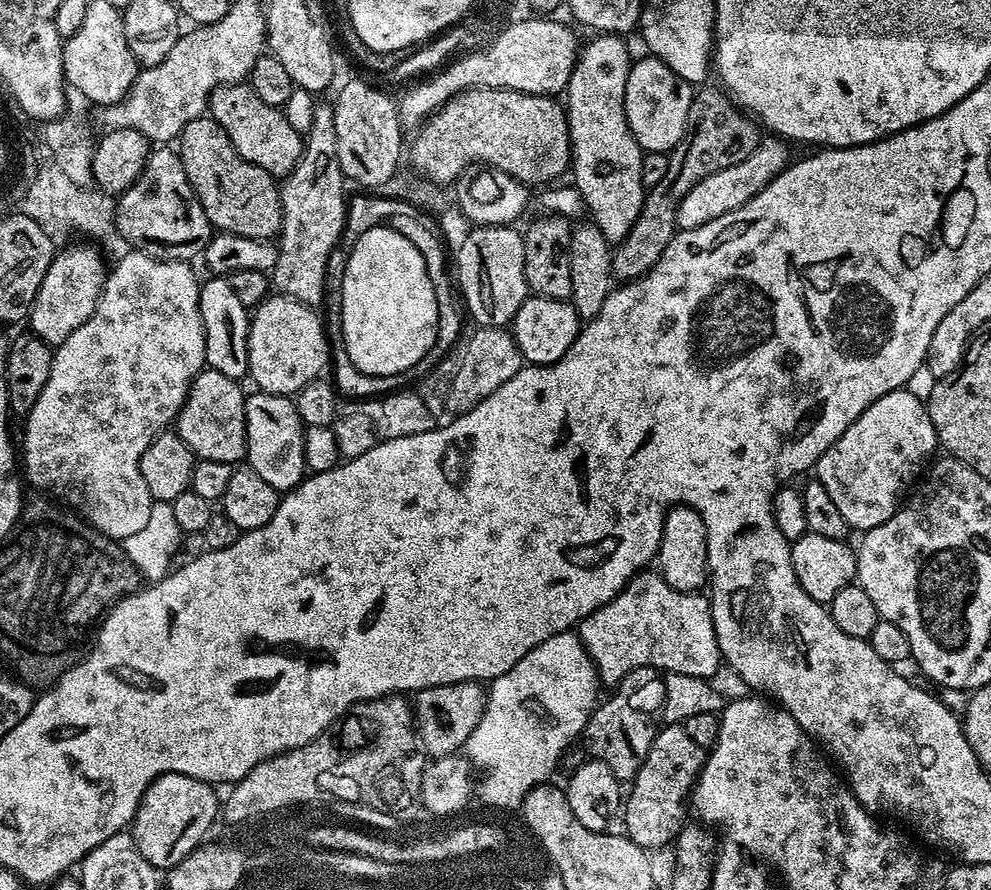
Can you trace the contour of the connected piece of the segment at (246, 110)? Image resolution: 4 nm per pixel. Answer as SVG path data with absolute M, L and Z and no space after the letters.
M251 83L223 84L212 92L208 99L207 111L213 120L226 130L234 150L246 162L254 162L254 166L262 166L262 170L269 172L271 176L283 178L291 174L294 166L298 166L298 158L304 149L304 140L301 133L286 122L281 109L270 106L254 94Z

